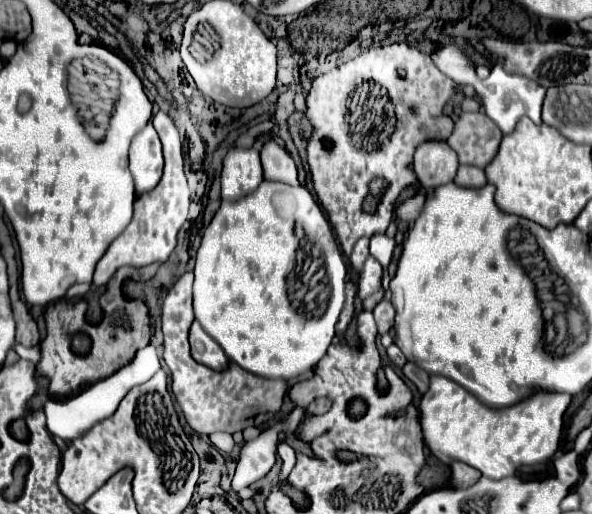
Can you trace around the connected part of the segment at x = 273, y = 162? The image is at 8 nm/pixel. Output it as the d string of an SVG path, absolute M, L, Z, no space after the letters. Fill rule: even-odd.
M269 138L261 150L261 162L265 162L265 178L267 180L277 180L283 184L293 184L293 186L301 186L297 180L297 168L293 158L289 156L289 152L279 146L277 140Z

